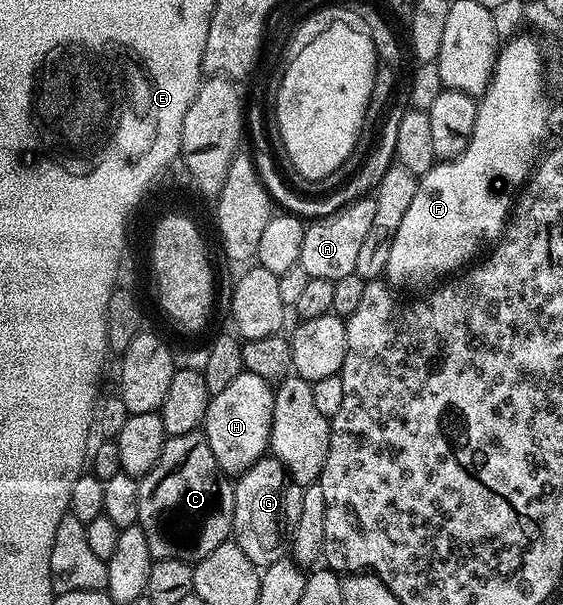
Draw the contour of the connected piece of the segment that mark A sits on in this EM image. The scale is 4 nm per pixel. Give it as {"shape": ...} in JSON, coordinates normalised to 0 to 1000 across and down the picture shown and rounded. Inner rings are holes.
{"shape":[[[641,326],[616,336],[591,355],[560,360],[538,385],[538,403],[533,410],[529,433],[540,445],[540,451],[547,451],[554,461],[575,458],[591,463],[629,451],[632,425],[639,420],[639,405],[645,402],[647,392],[654,392],[654,379],[661,379],[661,359],[668,359],[668,332],[661,326]]]}

